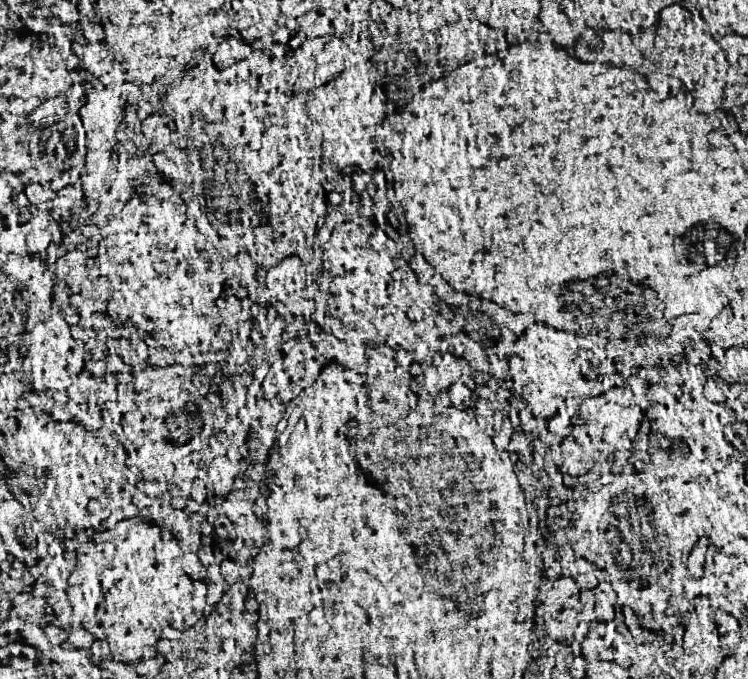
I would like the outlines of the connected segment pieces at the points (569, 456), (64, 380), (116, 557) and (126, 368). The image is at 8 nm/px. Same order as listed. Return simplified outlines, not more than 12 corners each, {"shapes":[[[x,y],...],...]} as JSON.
{"shapes":[[[581,422],[555,448],[555,462],[571,476],[587,474],[591,438]],[[63,306],[31,332],[23,370],[41,394],[67,390],[85,350]],[[79,530],[63,592],[74,648],[139,660],[203,616],[169,530]],[[117,356],[107,358],[109,372],[131,374],[131,366]]]}

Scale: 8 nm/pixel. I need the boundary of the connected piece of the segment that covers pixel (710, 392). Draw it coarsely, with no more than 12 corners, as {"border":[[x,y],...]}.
{"border":[[711,376],[705,384],[705,396],[723,404],[729,396],[729,384]]}

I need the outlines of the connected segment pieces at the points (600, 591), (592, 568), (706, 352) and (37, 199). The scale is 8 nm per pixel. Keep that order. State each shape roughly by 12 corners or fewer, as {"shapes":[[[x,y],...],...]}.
{"shapes":[[[607,582],[595,590],[595,618],[609,622],[615,614],[615,592]],[[575,558],[569,566],[571,578],[585,590],[601,582],[595,564]],[[693,342],[685,356],[689,364],[707,364],[711,358],[707,342]],[[37,180],[23,186],[27,198],[41,210],[53,208],[53,190]]]}

